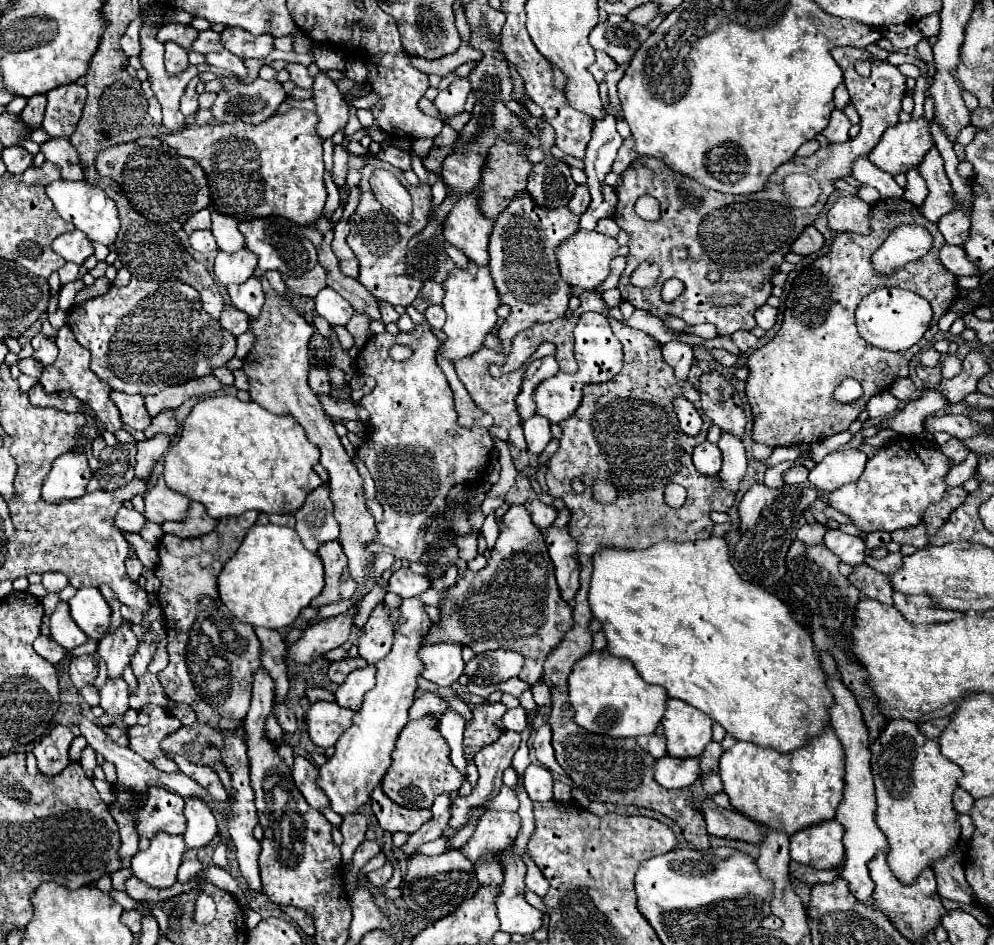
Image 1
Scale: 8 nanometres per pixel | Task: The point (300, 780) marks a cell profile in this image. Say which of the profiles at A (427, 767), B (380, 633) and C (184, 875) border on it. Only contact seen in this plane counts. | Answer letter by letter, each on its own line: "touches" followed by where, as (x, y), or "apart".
A: apart
B: apart
C: apart

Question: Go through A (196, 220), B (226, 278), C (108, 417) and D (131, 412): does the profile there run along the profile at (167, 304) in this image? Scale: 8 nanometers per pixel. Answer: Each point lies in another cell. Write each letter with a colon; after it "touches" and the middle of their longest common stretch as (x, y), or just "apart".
A: apart
B: apart
C: touches (90, 358)
D: touches (129, 393)

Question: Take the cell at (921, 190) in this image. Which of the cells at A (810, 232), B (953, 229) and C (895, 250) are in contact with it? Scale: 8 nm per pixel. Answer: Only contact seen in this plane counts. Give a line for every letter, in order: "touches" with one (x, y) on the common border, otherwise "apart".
A: apart
B: apart
C: apart

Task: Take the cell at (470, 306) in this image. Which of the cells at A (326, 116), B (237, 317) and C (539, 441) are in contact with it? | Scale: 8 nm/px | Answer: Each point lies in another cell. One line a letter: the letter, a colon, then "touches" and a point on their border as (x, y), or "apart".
A: apart
B: apart
C: apart

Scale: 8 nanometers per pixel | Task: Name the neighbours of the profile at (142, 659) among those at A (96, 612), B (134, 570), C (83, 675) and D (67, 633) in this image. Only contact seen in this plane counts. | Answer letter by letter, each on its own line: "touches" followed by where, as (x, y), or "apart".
A: apart
B: apart
C: apart
D: apart

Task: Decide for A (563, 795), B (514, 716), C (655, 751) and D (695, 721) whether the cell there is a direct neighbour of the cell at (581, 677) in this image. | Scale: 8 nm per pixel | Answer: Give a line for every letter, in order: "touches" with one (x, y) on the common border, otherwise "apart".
A: apart
B: apart
C: touches (645, 734)
D: touches (665, 709)

